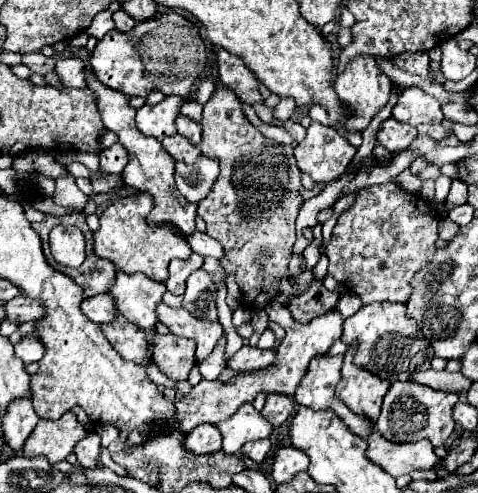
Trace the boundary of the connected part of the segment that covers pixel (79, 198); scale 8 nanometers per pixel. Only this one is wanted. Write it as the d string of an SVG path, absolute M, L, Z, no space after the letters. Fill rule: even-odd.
M70 174L56 180L56 194L54 194L52 200L58 206L76 208L76 210L82 210L84 204L86 204L86 196L78 190L78 186L74 184L74 178Z

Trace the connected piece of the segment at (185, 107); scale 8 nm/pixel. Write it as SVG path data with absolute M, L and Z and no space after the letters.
M186 100L186 102L182 104L182 112L184 112L188 118L200 122L200 116L202 116L202 104L198 104L196 100L190 100L190 102Z

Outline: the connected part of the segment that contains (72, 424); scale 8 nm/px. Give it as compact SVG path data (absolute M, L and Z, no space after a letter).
M66 412L54 422L40 420L24 444L24 456L46 456L50 464L56 464L66 460L84 436L86 430L72 412Z

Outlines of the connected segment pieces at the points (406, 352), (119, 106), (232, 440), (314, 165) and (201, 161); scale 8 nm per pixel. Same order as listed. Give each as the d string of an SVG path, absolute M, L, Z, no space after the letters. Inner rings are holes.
M372 302L364 304L356 314L344 320L344 334L342 340L346 344L358 342L356 352L356 364L362 364L376 376L396 382L396 380L408 380L408 374L430 370L430 362L434 358L432 344L426 338L416 338L420 328L412 318L406 314L404 304L392 304L392 302Z
M90 66L84 68L86 74L86 88L90 88L96 94L98 100L98 110L102 116L104 126L114 132L120 140L120 144L128 150L130 162L122 172L122 178L128 186L134 186L138 190L150 192L154 196L154 212L148 216L150 224L164 224L170 222L174 224L182 234L190 234L196 230L196 206L180 206L180 194L174 184L174 158L168 158L168 152L160 146L156 138L144 136L134 122L134 108L128 104L128 96L120 94L118 90L112 90L104 86L90 70Z
M252 404L240 406L232 418L218 422L216 426L222 432L222 450L226 454L236 454L246 442L270 438L274 430L274 426Z
M312 122L306 138L294 148L298 168L314 182L330 182L346 172L356 148L334 126Z
M200 156L194 164L176 162L176 182L182 186L182 196L190 202L200 202L212 188L218 176L216 158Z

